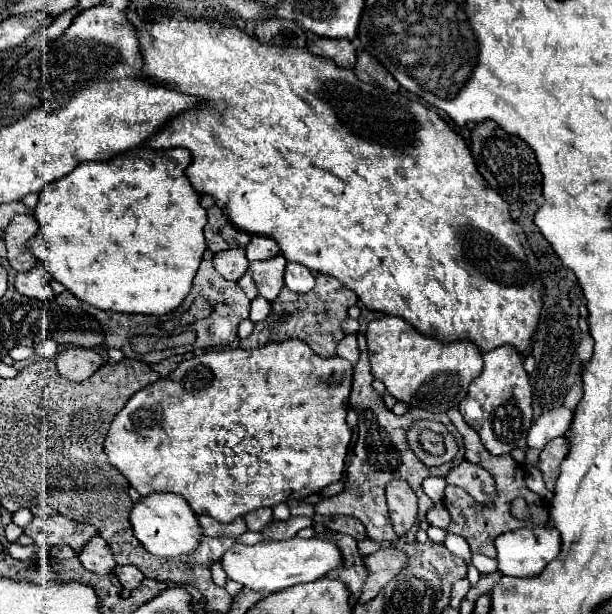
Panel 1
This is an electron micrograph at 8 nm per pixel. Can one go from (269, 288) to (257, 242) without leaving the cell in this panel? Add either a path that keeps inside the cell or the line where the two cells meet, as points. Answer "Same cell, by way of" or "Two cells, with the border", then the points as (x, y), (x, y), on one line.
Two cells, with the border (249, 262), (271, 260), (272, 258), (281, 255)

